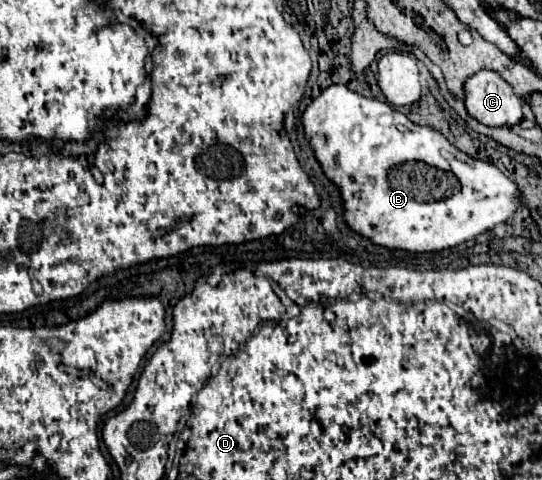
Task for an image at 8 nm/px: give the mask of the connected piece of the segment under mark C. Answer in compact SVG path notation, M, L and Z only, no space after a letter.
M480 71L466 81L466 109L488 127L514 127L524 119L522 99L496 71Z

